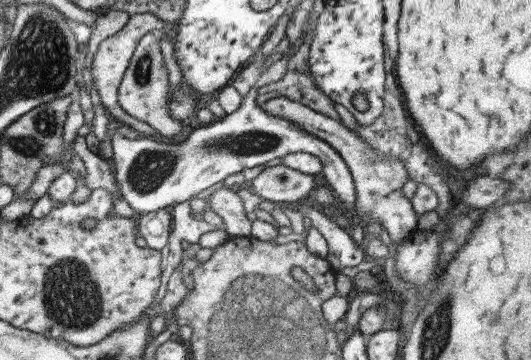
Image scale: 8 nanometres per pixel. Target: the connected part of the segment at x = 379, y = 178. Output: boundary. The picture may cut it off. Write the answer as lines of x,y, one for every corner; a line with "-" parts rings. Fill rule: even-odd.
279,96
269,99
261,107
269,114
297,123
302,130
304,129
327,142
343,158
355,184
356,202
354,209
361,219
361,223
353,230
352,237
355,243
364,246
371,229
385,228
391,240
397,243
405,240
407,236
411,236
411,232
418,230
417,214
410,200
402,192
405,182
410,179
410,173
407,171
405,162
393,155
386,156
373,149
355,132
346,128
339,119
328,116
328,114
324,115
300,102
291,100
289,97

